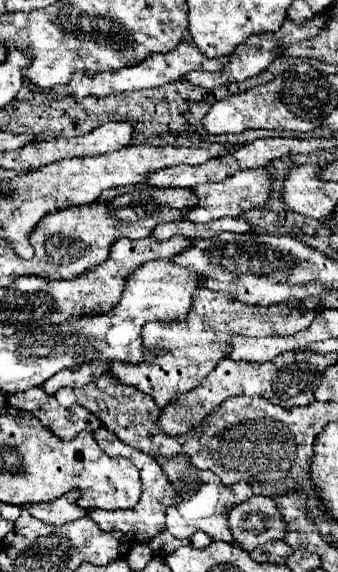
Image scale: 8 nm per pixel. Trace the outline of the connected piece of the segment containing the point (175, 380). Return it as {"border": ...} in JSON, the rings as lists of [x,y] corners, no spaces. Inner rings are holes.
{"border":[[[196,290],[192,298],[192,312],[184,320],[178,322],[148,322],[144,324],[144,362],[140,364],[124,364],[120,360],[110,362],[88,362],[76,370],[60,370],[54,378],[42,384],[42,390],[56,394],[60,388],[82,388],[84,384],[100,378],[102,374],[116,376],[122,384],[132,384],[144,394],[152,396],[158,408],[164,408],[176,394],[188,392],[200,384],[204,376],[208,376],[214,366],[228,354],[228,338],[230,334],[244,334],[244,336],[288,336],[296,334],[310,326],[318,312],[300,308],[296,302],[296,314],[290,310],[288,304],[272,304],[272,306],[258,306],[258,304],[242,304],[226,294],[210,292],[210,290]]]}

